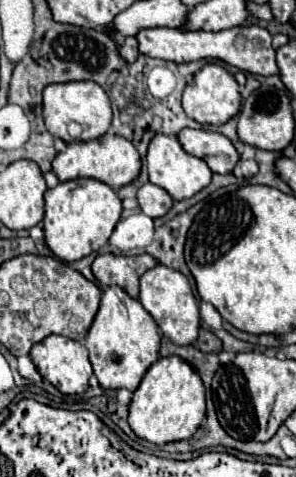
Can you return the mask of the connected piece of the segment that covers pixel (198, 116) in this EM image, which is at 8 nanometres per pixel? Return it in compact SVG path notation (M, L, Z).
M207 64L205 68L201 68L193 76L193 82L187 84L183 90L183 110L187 112L189 118L193 118L199 124L221 126L227 120L231 120L239 112L239 108L241 108L239 84L225 68L221 68L217 64Z

